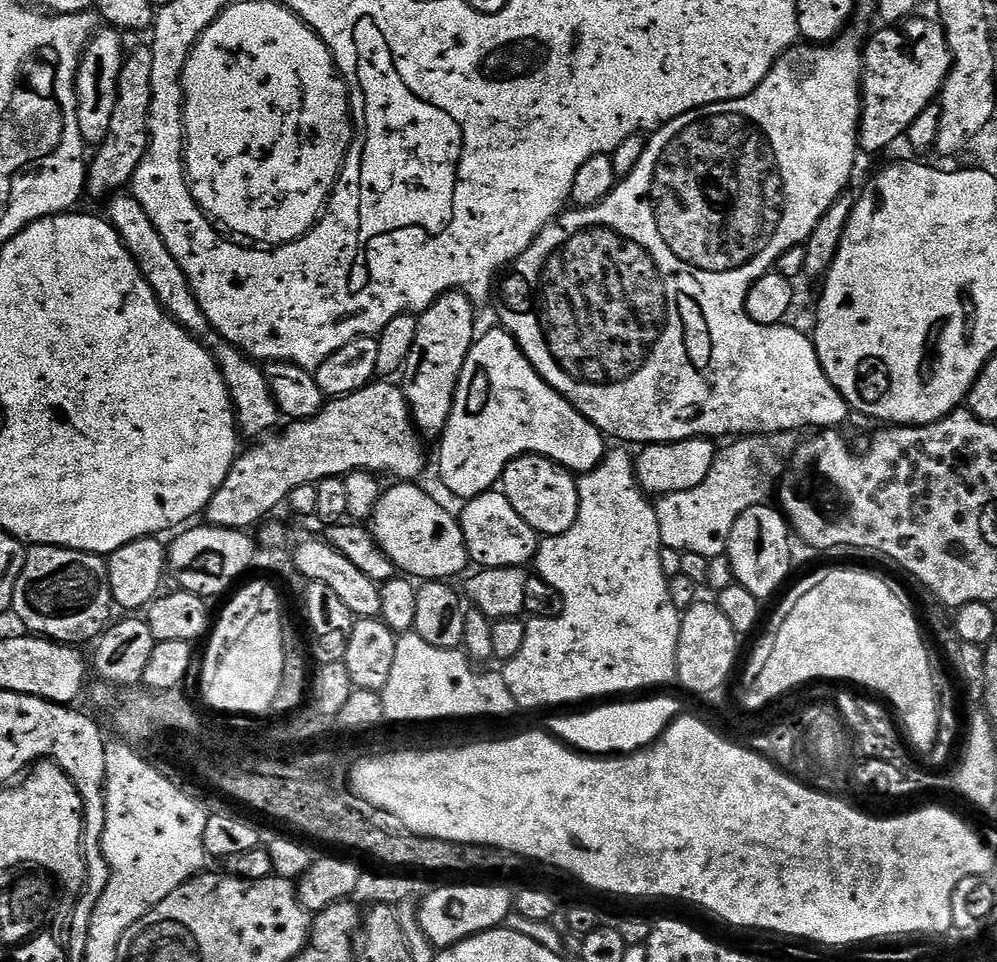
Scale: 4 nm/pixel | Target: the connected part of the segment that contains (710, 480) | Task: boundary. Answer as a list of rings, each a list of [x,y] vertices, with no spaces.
[[[771,432],[770,435],[743,435],[730,443],[732,444],[717,449],[714,464],[702,483],[693,490],[678,491],[661,497],[655,503],[660,542],[663,547],[678,549],[682,554],[702,554],[708,559],[725,555],[730,530],[733,529],[734,522],[741,516],[742,511],[748,510],[750,506],[769,503],[770,492],[772,490],[773,493],[775,482],[783,475],[785,464],[795,451],[796,436],[793,432]]]

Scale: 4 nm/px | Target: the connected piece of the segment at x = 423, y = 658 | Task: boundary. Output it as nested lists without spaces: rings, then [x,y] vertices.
[[[415,631],[403,633],[396,642],[394,667],[383,691],[385,721],[416,724],[419,720],[460,720],[463,716],[508,716],[518,710],[503,671],[480,676],[463,651],[430,645]]]

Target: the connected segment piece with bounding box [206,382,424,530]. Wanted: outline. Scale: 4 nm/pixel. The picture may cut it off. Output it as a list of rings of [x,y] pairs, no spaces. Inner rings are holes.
[[[373,382],[351,392],[349,396],[329,399],[318,415],[289,423],[285,432],[265,435],[259,442],[253,443],[256,445],[249,452],[241,451],[232,463],[230,474],[226,474],[226,482],[222,482],[214,498],[210,498],[206,509],[207,523],[217,528],[255,529],[271,517],[268,515],[280,503],[283,505],[287,501],[296,487],[317,485],[327,476],[343,478],[350,472],[385,472],[388,476],[396,476],[392,478],[400,482],[419,481],[419,476],[424,472],[424,448],[420,445],[422,440],[416,431],[412,412],[408,409],[403,387],[399,383],[392,383],[396,382]]]

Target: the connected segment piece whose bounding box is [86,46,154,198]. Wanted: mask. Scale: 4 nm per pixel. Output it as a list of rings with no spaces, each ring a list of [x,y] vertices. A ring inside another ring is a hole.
[[[151,47],[136,48],[127,53],[124,57],[124,65],[118,74],[118,98],[114,102],[114,115],[110,117],[110,134],[106,134],[104,143],[95,149],[96,157],[91,157],[90,163],[86,168],[86,192],[90,197],[104,196],[111,197],[119,193],[123,186],[131,185],[132,175],[138,170],[142,158],[148,149],[148,115],[150,114],[150,78],[154,71],[154,58],[152,57]]]

